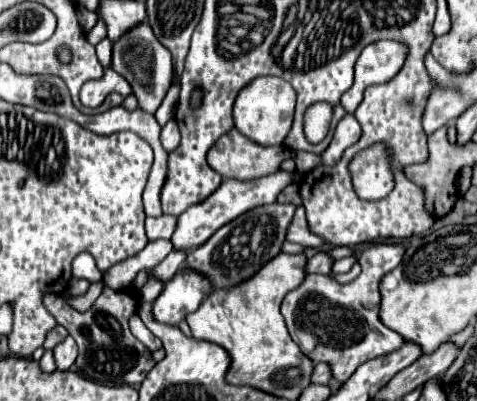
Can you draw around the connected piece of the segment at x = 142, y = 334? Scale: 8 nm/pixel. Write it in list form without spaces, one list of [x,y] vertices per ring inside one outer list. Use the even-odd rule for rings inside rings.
[[[133,315],[129,319],[129,327],[131,327],[131,333],[149,349],[149,351],[155,351],[161,347],[161,341],[145,327],[145,323],[139,319],[139,315]]]

